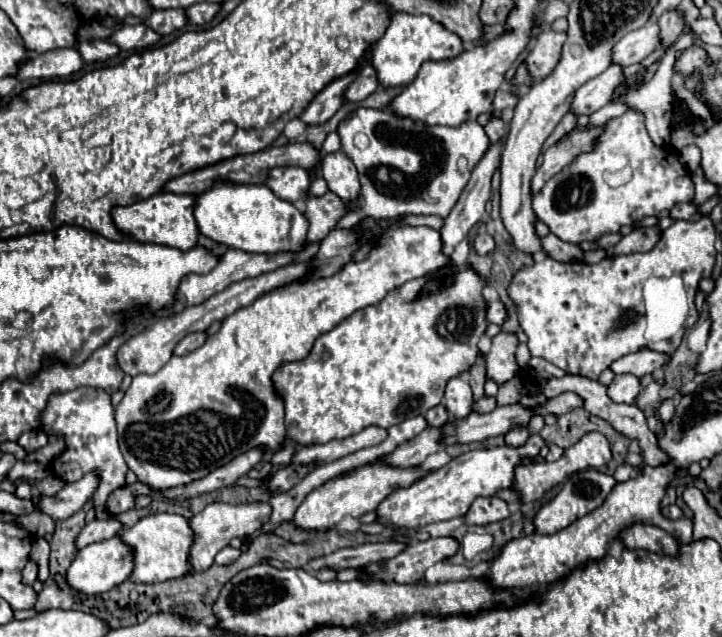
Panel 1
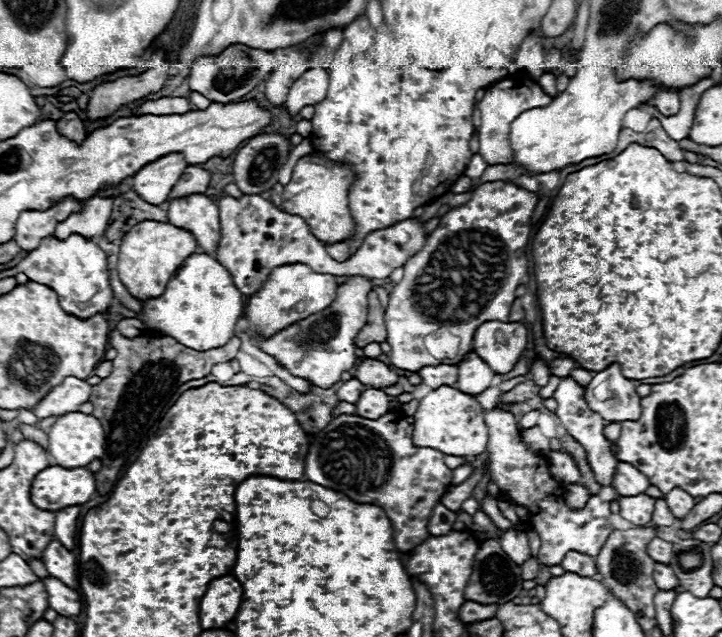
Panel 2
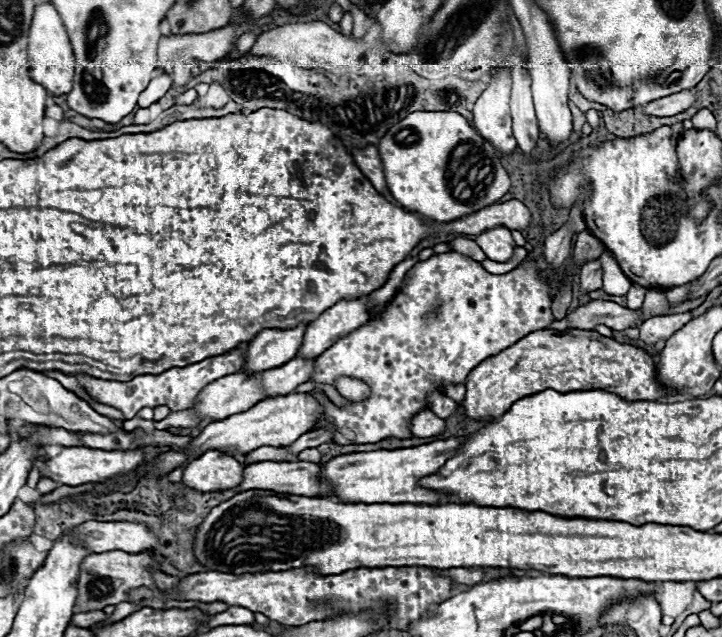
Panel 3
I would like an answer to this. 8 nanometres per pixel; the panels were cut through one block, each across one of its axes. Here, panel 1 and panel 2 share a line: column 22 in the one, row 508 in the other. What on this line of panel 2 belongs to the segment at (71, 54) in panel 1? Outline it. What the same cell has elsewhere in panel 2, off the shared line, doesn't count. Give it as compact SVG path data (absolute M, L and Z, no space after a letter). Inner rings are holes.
M68 506L68 508L62 508L62 510L56 512L54 536L56 536L68 550L74 550L74 544L76 544L78 516L80 516L80 508L78 508L78 506Z

